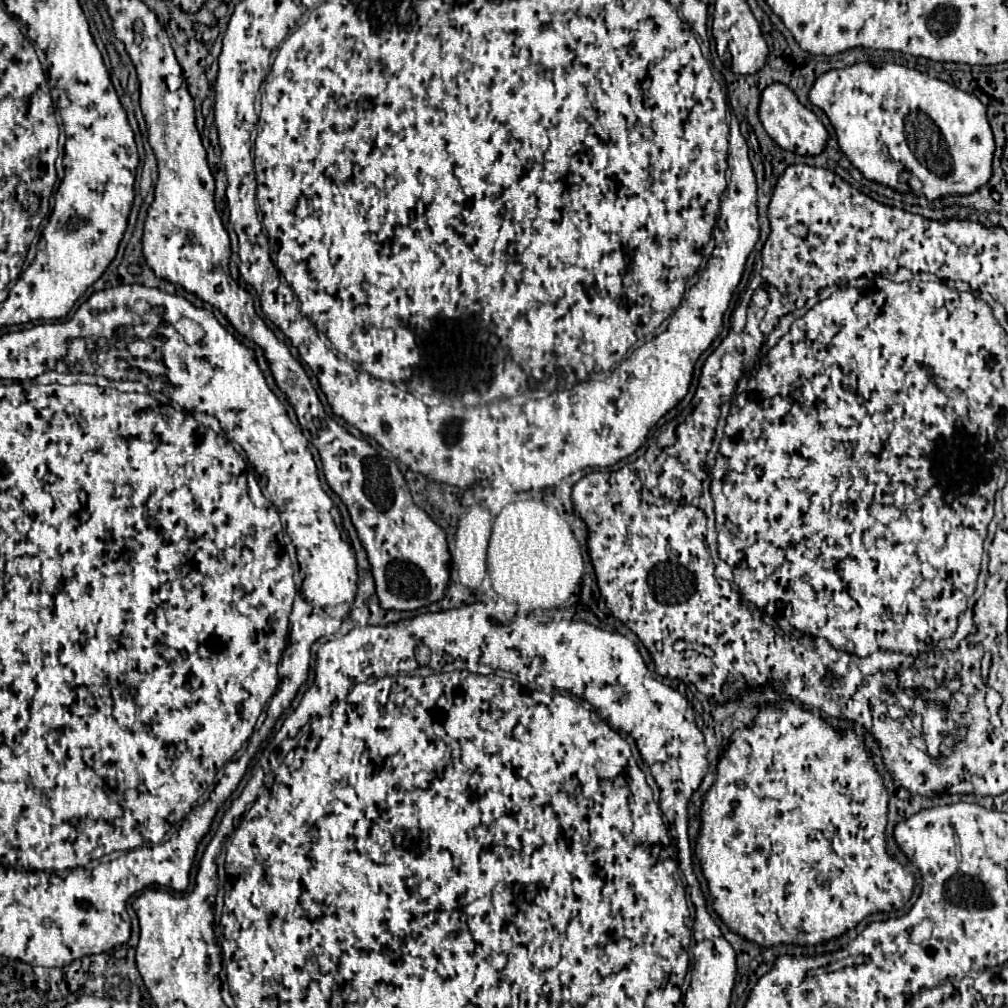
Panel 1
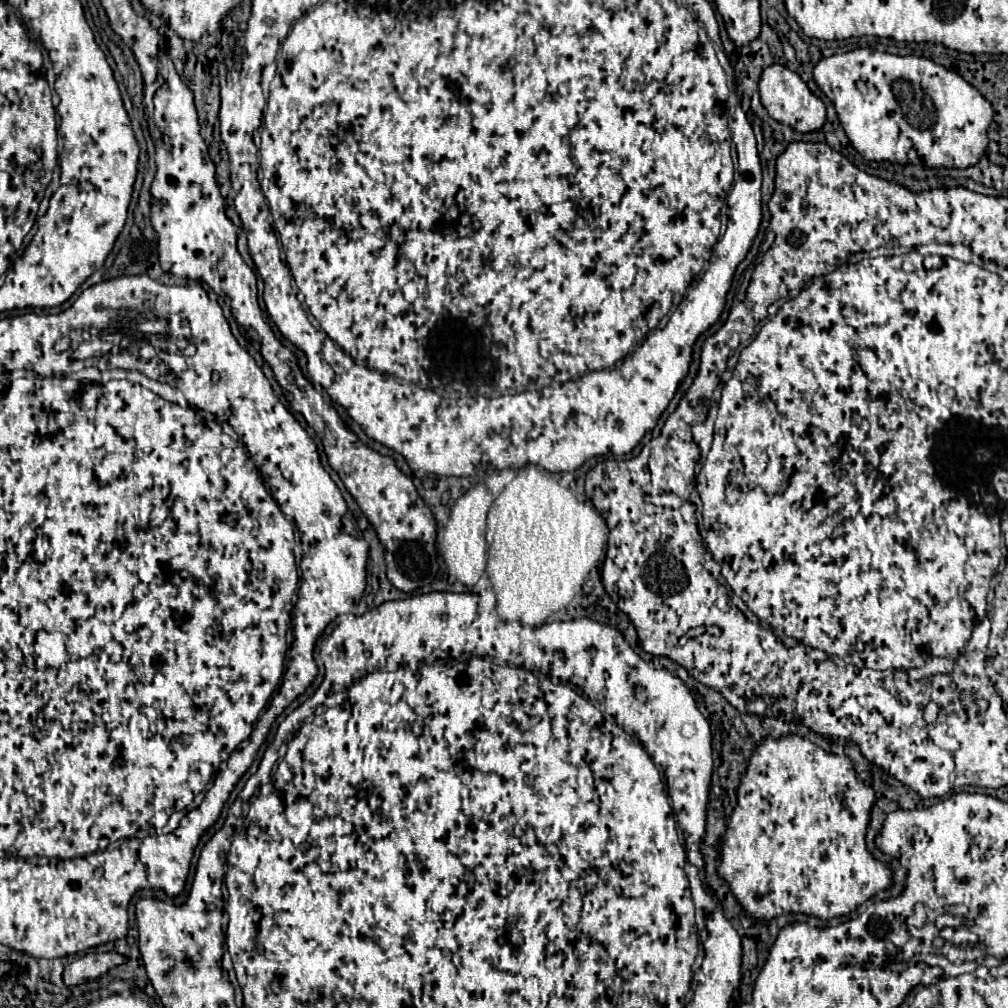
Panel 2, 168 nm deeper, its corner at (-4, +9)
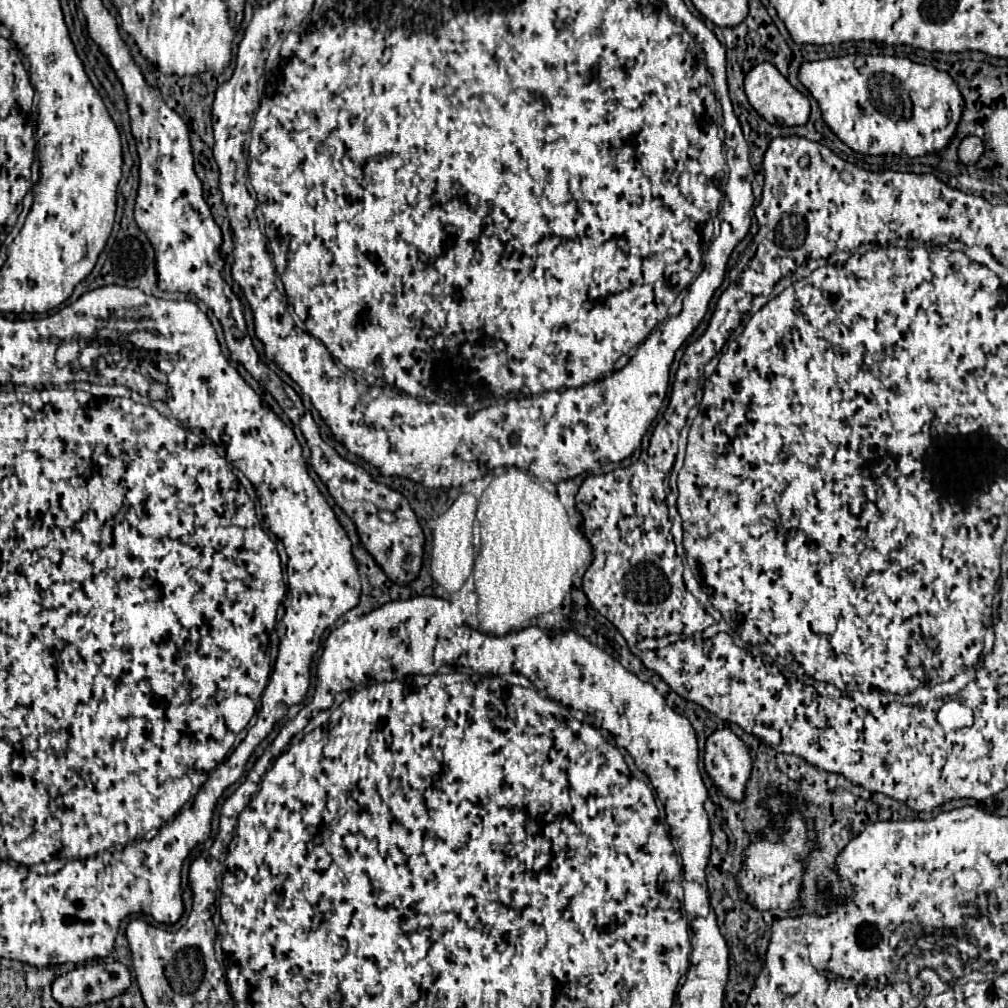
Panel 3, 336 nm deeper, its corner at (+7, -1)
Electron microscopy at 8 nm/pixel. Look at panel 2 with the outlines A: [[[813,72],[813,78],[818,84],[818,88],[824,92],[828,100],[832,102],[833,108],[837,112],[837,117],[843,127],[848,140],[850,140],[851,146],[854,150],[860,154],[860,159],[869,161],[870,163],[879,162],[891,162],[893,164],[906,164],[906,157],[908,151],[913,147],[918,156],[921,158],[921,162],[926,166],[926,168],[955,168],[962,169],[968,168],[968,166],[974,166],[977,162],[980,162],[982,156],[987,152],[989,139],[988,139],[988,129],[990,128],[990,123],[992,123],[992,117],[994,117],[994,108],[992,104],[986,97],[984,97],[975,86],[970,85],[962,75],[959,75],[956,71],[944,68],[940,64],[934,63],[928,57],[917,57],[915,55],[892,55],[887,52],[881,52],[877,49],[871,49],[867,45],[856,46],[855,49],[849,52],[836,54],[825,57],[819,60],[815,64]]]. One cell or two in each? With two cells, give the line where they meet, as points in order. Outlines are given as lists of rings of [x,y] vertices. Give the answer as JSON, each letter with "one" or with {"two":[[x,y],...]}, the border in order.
{"A":"one"}

